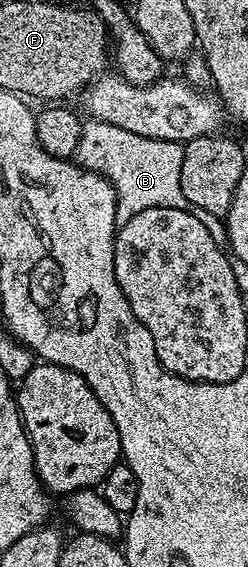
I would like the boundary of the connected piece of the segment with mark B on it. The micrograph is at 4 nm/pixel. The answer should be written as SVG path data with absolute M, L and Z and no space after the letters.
M89 120L81 125L81 137L75 157L81 167L106 176L117 195L117 222L126 224L135 214L152 208L189 208L183 198L181 171L183 170L184 147L170 140L143 138L111 126L111 122Z

